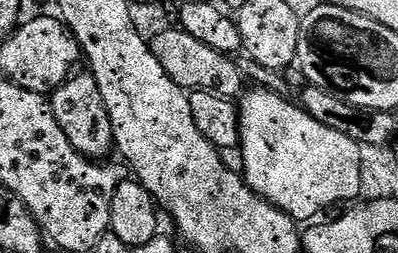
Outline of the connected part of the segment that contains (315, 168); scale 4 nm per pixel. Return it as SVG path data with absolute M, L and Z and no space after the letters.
M251 90L239 102L239 155L241 154L241 162L245 165L243 177L260 198L267 199L275 208L279 208L284 214L290 214L301 224L313 220L308 218L323 213L336 202L352 203L361 198L361 147L355 140L351 140L351 136L343 136L343 132L335 132L335 128L319 124L319 120L312 118L296 101L288 102L273 90Z

